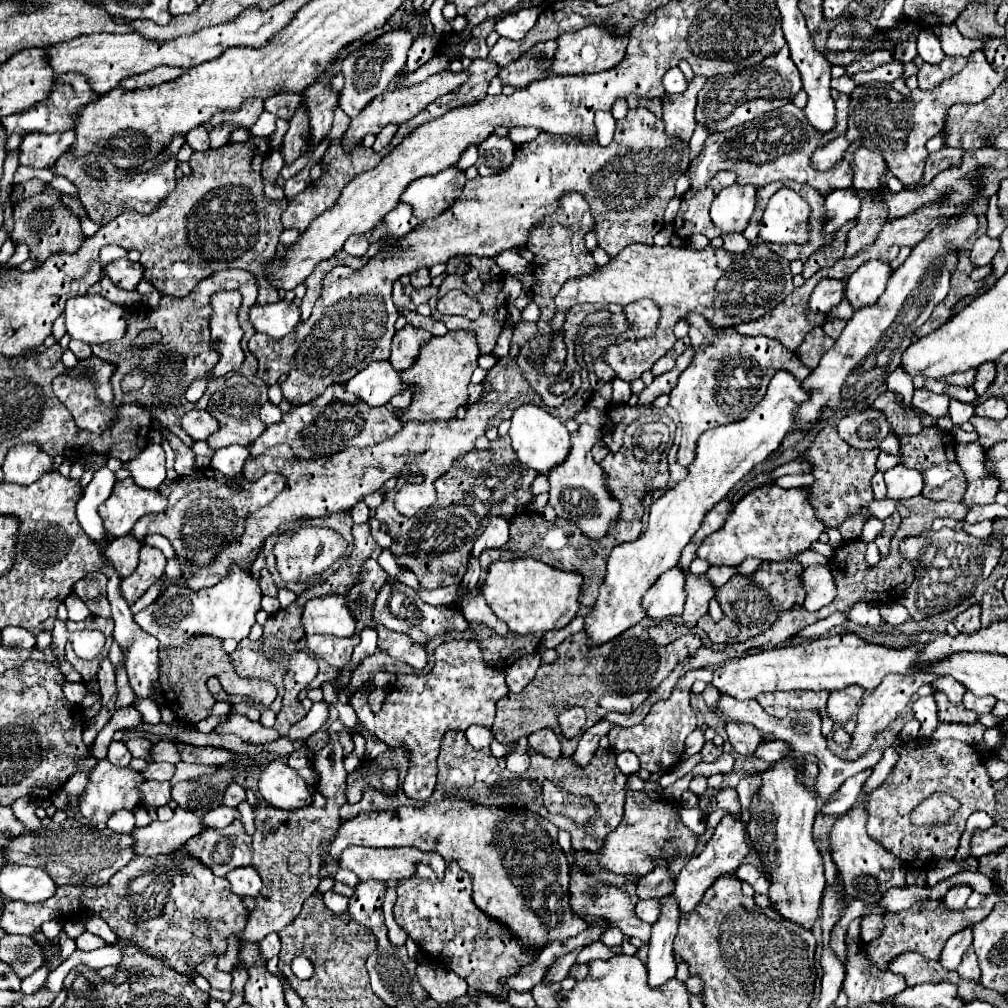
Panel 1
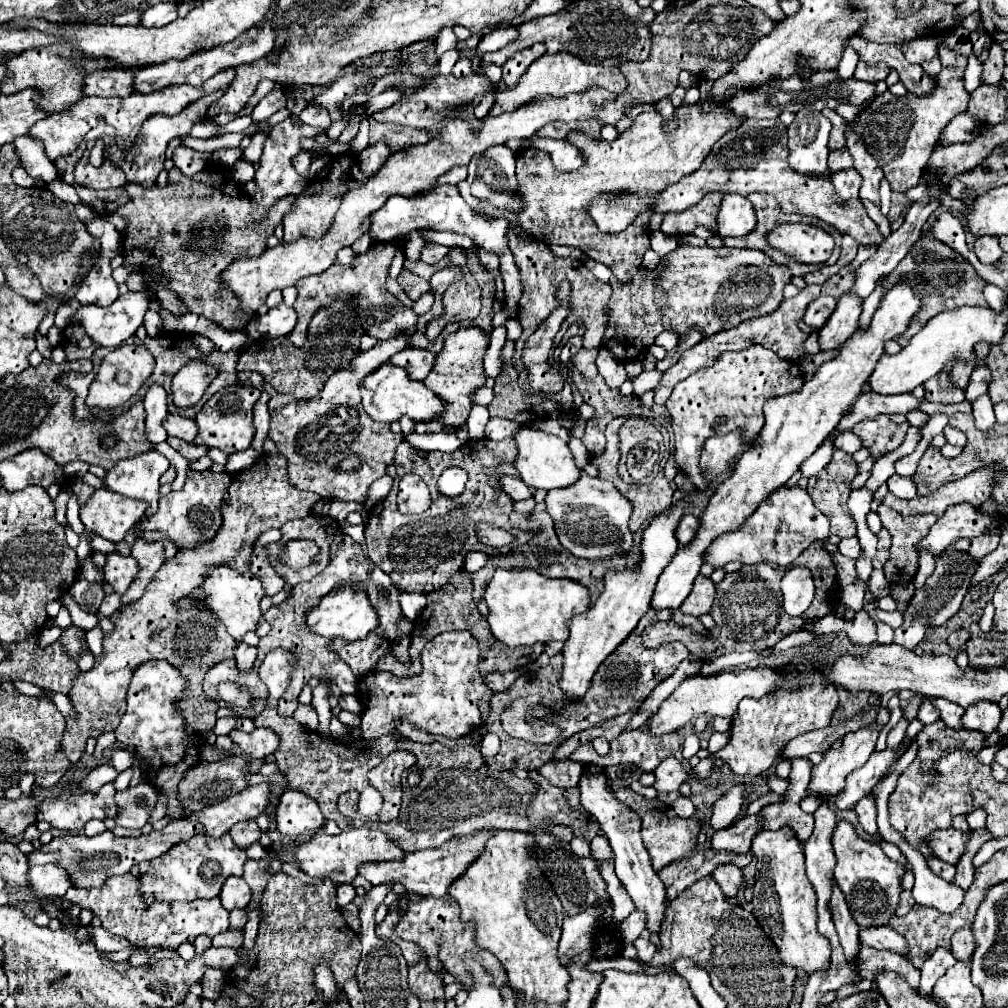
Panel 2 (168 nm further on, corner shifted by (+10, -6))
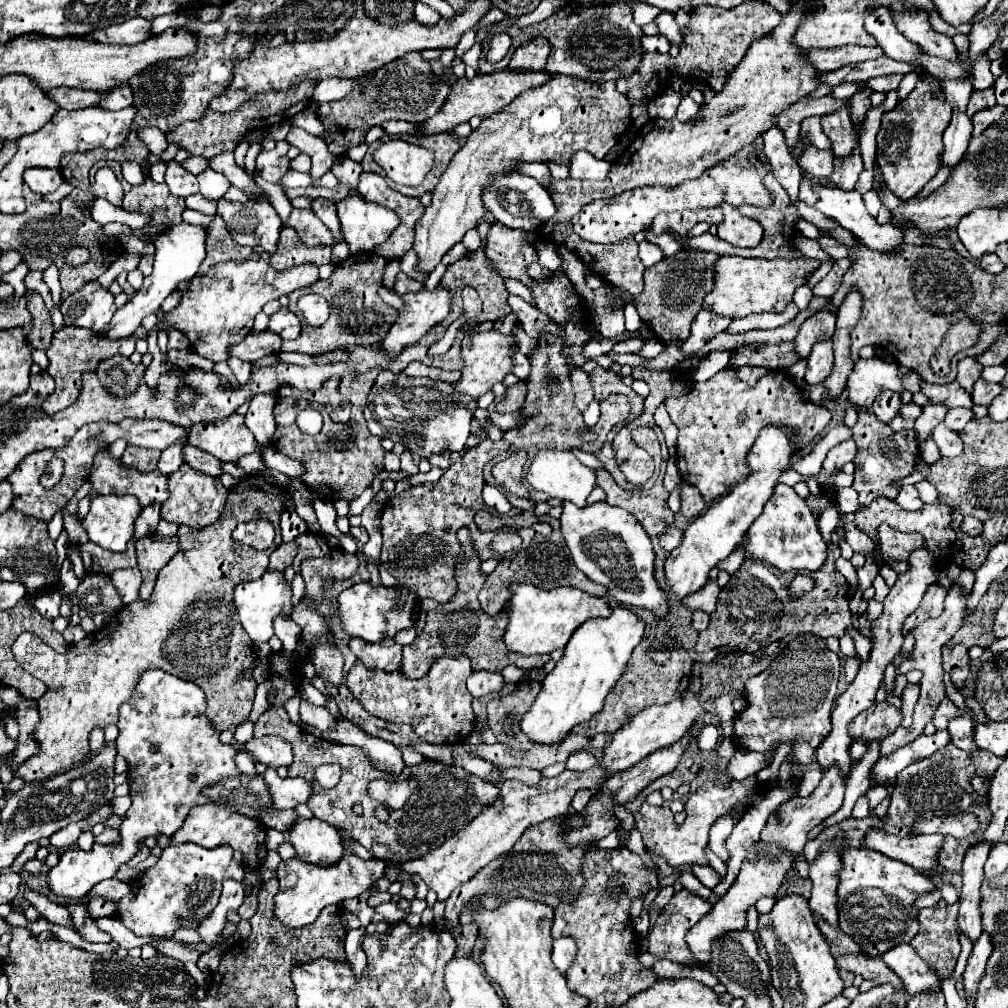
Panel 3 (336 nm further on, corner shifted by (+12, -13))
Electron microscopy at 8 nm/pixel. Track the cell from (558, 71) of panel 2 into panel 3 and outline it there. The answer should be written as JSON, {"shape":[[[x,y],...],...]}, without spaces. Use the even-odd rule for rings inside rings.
{"shape":[[[552,75],[550,83],[524,91],[524,95],[518,95],[508,107],[504,107],[504,111],[500,111],[500,115],[482,119],[482,125],[470,133],[466,145],[452,157],[444,175],[440,175],[440,181],[432,193],[434,199],[426,207],[422,219],[416,223],[414,251],[420,257],[418,269],[432,271],[440,263],[442,255],[454,243],[460,243],[468,229],[476,227],[476,223],[486,215],[480,201],[484,183],[488,183],[494,175],[514,169],[514,161],[556,161],[568,165],[576,149],[586,149],[596,159],[602,159],[618,143],[620,135],[630,127],[630,123],[630,103],[622,93],[616,91],[614,83],[588,83],[582,79],[572,79],[570,75]]]}

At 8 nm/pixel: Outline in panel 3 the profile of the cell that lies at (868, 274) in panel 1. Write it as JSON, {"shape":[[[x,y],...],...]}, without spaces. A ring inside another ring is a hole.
{"shape":[[[832,339],[820,341],[812,347],[812,353],[808,357],[808,371],[806,371],[806,381],[808,383],[820,383],[832,373]]]}

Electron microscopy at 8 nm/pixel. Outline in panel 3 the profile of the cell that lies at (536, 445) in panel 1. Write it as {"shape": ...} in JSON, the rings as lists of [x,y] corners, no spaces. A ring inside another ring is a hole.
{"shape":[[[540,449],[534,457],[534,461],[528,467],[526,481],[532,489],[542,491],[550,497],[556,497],[560,501],[572,501],[578,507],[586,505],[586,499],[590,491],[594,489],[594,471],[584,467],[570,451],[556,451],[556,449]]]}

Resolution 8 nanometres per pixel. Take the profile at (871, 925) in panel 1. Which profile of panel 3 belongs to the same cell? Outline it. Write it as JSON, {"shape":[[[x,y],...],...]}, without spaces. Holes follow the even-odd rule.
{"shape":[[[900,943],[888,949],[884,955],[880,955],[880,959],[884,959],[884,963],[904,981],[904,987],[910,995],[928,989],[940,989],[940,979],[908,943]]]}

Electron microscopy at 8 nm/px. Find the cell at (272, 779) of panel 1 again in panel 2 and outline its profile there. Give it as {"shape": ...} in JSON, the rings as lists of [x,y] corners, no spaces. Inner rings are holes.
{"shape":[[[286,790],[280,796],[280,804],[276,808],[278,832],[284,836],[302,836],[316,834],[324,828],[326,818],[320,812],[320,806],[298,790]]]}

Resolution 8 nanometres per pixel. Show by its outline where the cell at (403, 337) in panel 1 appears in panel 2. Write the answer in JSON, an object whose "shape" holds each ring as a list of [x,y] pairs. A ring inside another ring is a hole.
{"shape":[[[408,346],[402,352],[394,354],[394,360],[390,360],[390,362],[406,368],[414,376],[414,380],[424,380],[430,374],[432,366],[434,366],[434,358],[436,356],[432,352]]]}

